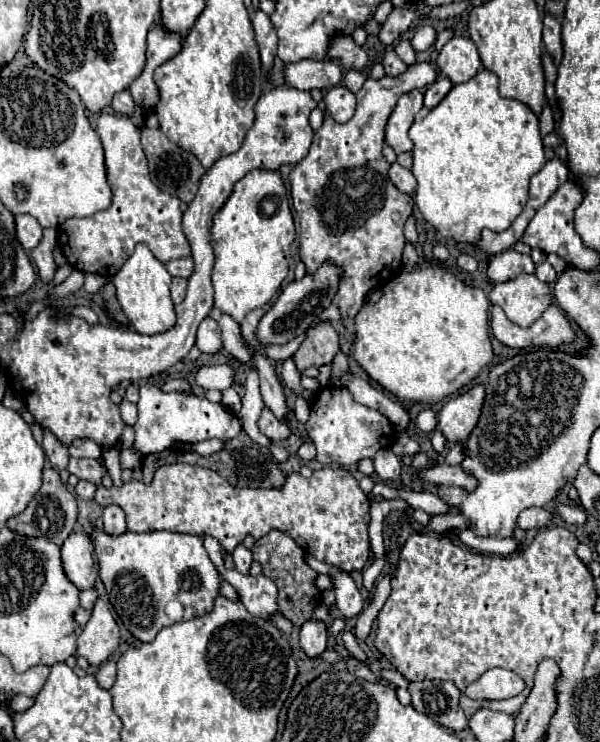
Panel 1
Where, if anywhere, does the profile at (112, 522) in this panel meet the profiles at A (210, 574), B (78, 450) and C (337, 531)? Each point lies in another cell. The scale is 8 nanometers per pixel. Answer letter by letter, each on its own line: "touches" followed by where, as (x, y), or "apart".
A: touches (112, 534)
B: apart
C: touches (123, 512)

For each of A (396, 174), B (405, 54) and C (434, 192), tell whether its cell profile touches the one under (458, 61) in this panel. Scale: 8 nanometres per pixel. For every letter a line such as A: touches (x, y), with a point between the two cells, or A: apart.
A: apart
B: apart
C: touches (470, 78)

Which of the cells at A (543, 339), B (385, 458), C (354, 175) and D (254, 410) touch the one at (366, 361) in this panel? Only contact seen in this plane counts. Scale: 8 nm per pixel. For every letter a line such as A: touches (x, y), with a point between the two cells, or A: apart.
A: touches (488, 320)
B: apart
C: touches (389, 279)
D: apart

